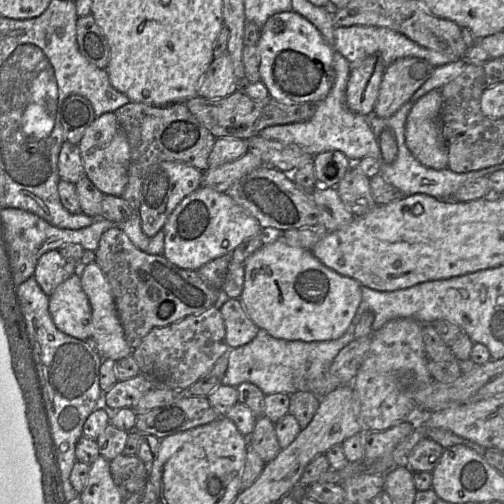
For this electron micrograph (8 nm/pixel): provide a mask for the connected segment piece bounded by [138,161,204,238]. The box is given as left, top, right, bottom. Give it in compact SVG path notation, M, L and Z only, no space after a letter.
M163 161L151 167L143 183L138 209L142 231L149 238L162 230L170 214L186 196L202 186L203 173L204 171L180 161Z

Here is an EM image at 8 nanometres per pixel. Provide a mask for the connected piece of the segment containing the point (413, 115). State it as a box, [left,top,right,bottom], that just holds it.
[405,89,448,170]

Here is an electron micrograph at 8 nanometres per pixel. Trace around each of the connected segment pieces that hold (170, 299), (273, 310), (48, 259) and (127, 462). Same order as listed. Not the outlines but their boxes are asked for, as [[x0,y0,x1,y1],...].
[[95,227,220,350],[239,239,362,342],[33,250,81,296],[110,455,149,500]]

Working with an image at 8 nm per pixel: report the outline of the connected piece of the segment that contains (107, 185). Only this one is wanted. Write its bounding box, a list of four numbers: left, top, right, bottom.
[78,112,130,196]

